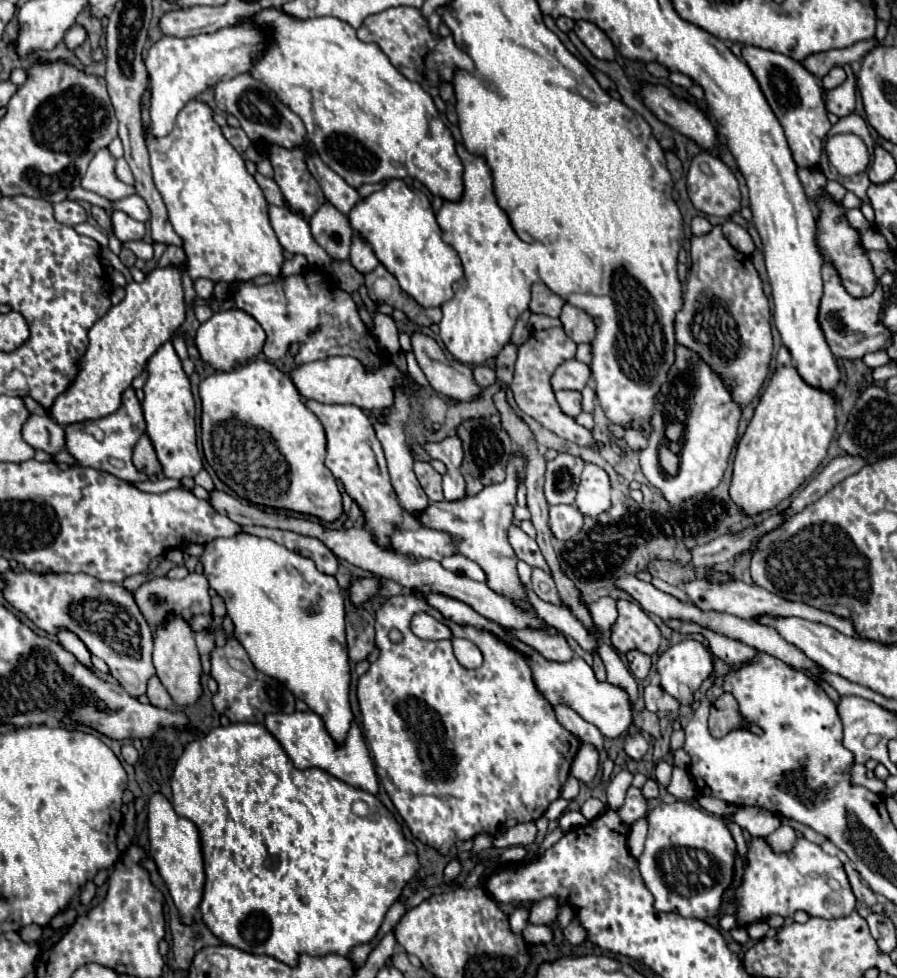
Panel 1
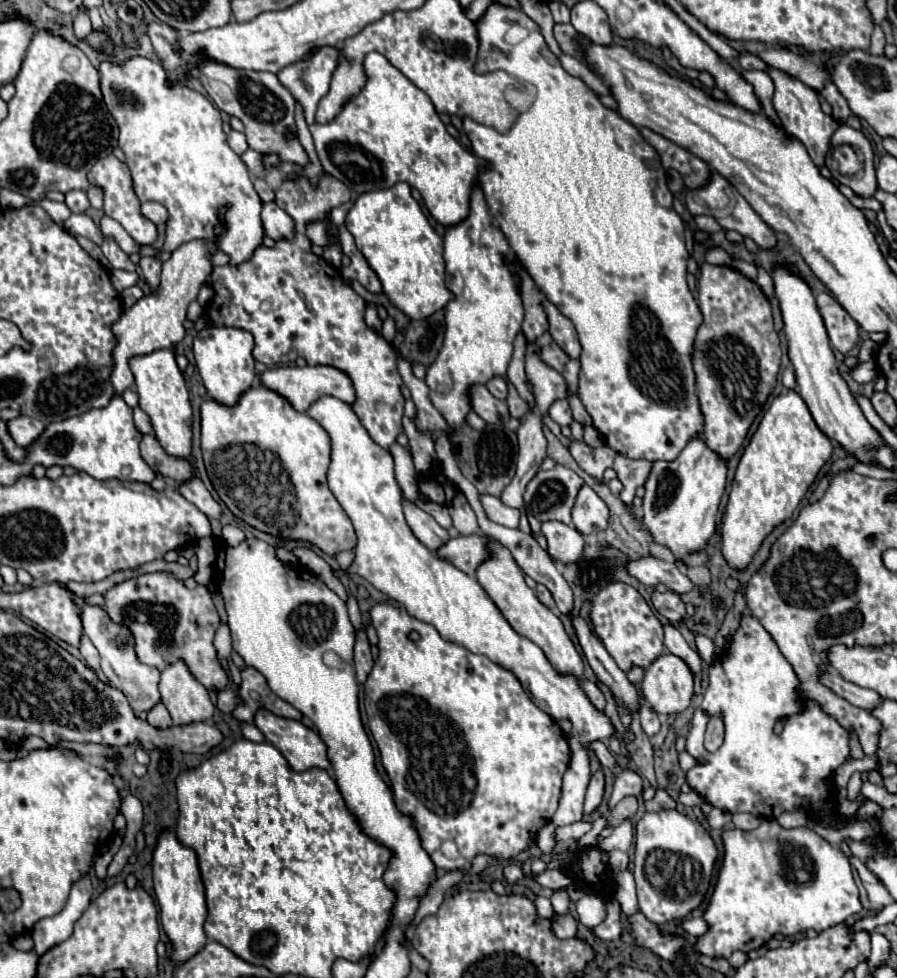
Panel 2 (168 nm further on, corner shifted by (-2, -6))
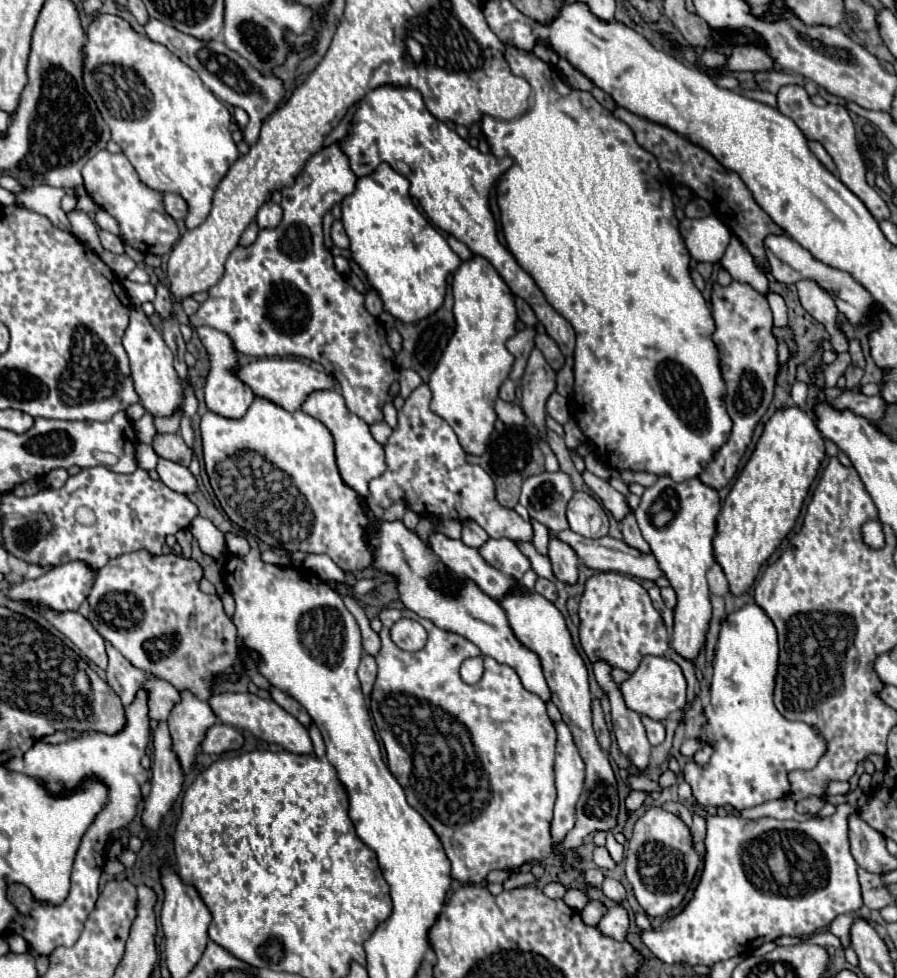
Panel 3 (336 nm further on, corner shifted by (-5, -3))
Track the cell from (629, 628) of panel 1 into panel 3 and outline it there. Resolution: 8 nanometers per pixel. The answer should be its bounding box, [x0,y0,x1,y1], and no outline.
[579,573,669,673]

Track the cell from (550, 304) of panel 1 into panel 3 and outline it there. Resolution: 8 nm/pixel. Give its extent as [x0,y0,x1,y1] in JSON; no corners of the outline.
[507,327,535,381]

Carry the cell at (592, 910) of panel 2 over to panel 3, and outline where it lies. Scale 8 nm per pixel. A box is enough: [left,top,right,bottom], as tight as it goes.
[597,905,629,941]

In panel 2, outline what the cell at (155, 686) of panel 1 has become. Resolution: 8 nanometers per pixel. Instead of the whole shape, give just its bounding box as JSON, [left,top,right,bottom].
[148,702,172,728]

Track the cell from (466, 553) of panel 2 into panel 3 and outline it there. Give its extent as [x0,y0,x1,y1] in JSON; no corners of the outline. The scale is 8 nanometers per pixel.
[479,539,531,579]

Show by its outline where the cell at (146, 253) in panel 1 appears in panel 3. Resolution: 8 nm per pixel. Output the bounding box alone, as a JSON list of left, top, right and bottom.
[95,209,119,235]

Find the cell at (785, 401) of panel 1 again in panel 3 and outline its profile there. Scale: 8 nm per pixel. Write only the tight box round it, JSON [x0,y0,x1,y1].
[713,407,823,595]

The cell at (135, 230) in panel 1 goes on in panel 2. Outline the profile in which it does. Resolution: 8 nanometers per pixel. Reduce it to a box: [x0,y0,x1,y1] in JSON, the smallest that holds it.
[88,154,156,246]

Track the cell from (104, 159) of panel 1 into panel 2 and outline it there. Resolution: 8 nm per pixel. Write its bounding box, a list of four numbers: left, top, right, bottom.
[66,190,90,212]

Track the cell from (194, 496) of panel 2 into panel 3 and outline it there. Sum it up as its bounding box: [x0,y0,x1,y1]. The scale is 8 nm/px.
[157,457,197,493]

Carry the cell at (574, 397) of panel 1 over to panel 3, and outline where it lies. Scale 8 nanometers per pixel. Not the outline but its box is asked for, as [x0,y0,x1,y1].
[547,391,571,425]

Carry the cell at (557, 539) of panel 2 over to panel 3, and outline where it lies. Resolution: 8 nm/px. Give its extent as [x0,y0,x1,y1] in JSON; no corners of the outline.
[549,537,579,585]

